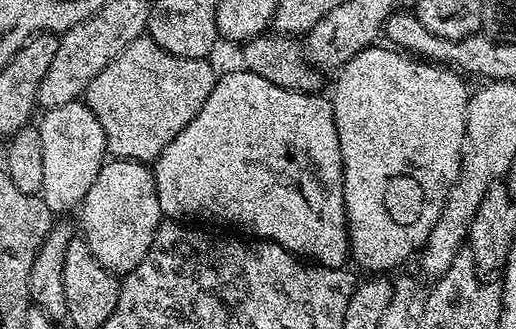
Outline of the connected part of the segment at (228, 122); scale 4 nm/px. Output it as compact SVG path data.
M238 69L238 70L239 70L239 71L231 71L231 72L229 72L229 73L228 73L228 75L223 75L223 74L220 74L220 75L219 75L219 76L218 76L218 78L216 78L216 80L215 80L215 84L214 84L214 85L213 85L213 89L212 89L212 90L211 90L211 92L210 92L210 93L209 93L209 97L208 97L208 98L207 98L207 100L206 100L206 101L205 101L205 105L201 105L201 109L200 109L200 110L199 110L199 112L198 112L198 113L197 113L197 117L193 117L193 121L189 121L189 125L185 125L185 129L181 129L181 133L177 133L177 137L173 137L173 141L172 141L172 142L171 142L171 144L170 144L170 145L169 145L169 146L168 146L168 147L167 147L167 148L165 148L165 150L164 150L164 151L162 151L162 152L161 152L161 154L160 154L160 155L159 155L159 157L158 157L158 159L156 159L156 160L155 160L155 162L154 162L154 164L153 164L153 170L154 170L154 172L155 172L155 184L156 184L156 185L157 185L157 201L158 201L158 202L159 202L159 204L160 204L160 205L161 205L161 209L162 209L162 210L163 210L163 213L164 213L164 216L166 216L166 218L167 218L167 219L168 219L168 220L171 220L171 221L183 221L183 220L186 220L186 218L185 218L185 217L186 217L186 215L212 215L212 217L213 217L213 218L215 218L215 219L220 219L220 221L221 221L221 222L223 222L223 223L240 223L240 225L241 225L241 226L243 226L243 227L248 227L248 229L249 229L249 230L251 230L251 231L252 231L252 233L253 233L253 234L252 234L252 236L255 236L255 237L258 237L258 238L260 238L260 239L266 239L266 240L268 240L268 241L270 241L270 242L272 242L272 243L276 243L276 244L277 244L277 245L281 245L281 246L282 246L282 247L284 247L284 249L285 249L285 250L287 250L287 251L292 251L292 252L293 252L293 253L294 253L294 255L298 255L298 256L300 256L300 257L302 257L302 258L303 258L303 259L304 259L304 260L307 260L307 261L310 261L310 262L311 262L311 263L312 263L312 264L315 264L315 265L318 265L318 266L321 266L321 267L343 267L343 266L344 266L344 264L346 264L346 262L348 262L348 259L349 259L349 244L348 244L348 242L347 242L347 210L346 210L346 209L345 209L345 197L344 197L344 196L343 196L343 158L342 158L342 157L341 157L341 145L340 145L340 144L339 144L339 138L338 138L338 137L337 137L337 125L336 125L336 124L335 124L335 111L334 111L334 110L333 110L333 108L332 108L332 107L331 107L331 99L330 99L330 98L327 98L327 97L325 97L325 99L322 99L322 97L321 97L321 96L322 96L322 94L319 94L319 93L304 93L304 92L301 92L301 91L290 91L290 90L289 90L289 89L281 89L281 88L280 88L280 87L278 87L278 86L277 86L277 85L273 85L273 84L272 84L272 83L270 83L270 82L269 82L269 81L265 81L265 77L257 77L257 73L253 73L253 72L252 72L252 71L249 71L249 70L246 70L246 69Z

